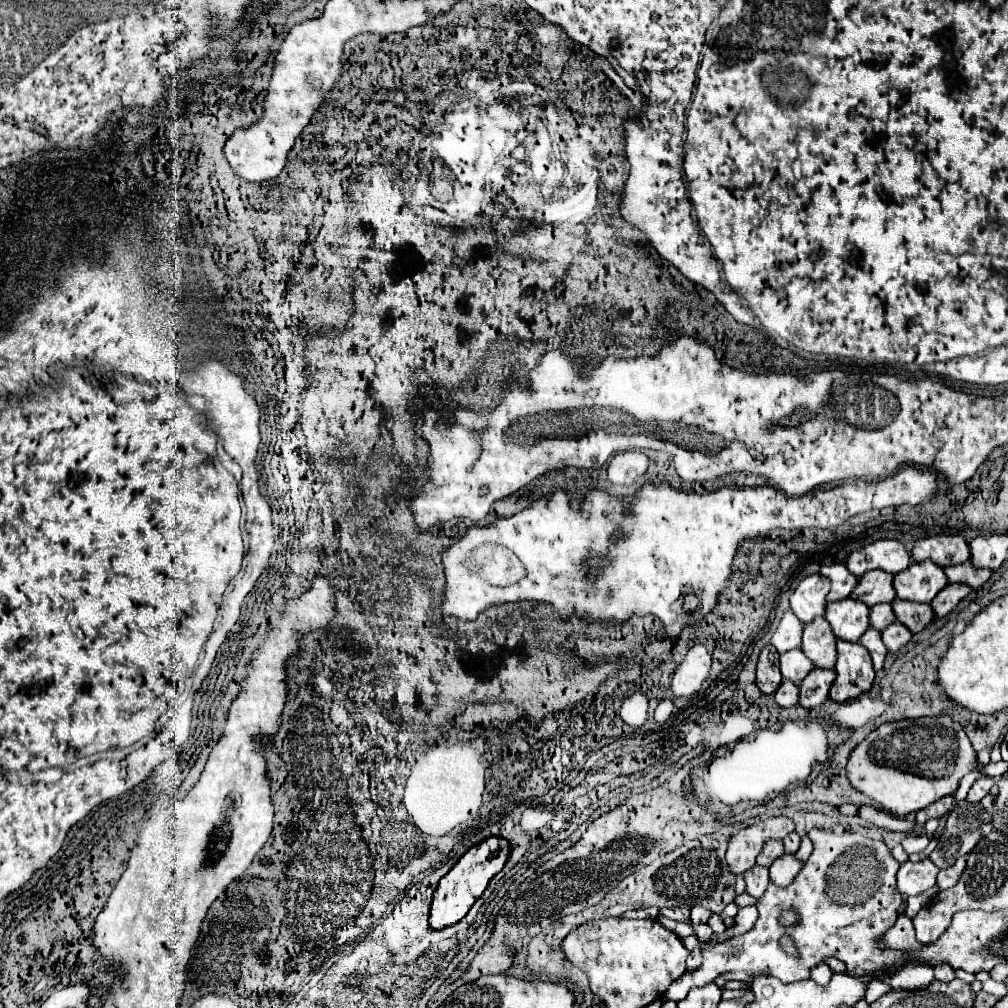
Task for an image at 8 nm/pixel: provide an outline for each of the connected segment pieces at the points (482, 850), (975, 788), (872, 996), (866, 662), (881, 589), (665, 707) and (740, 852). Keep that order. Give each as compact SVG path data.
M487 838L475 846L471 846L461 858L459 862L453 866L451 872L447 872L443 876L443 880L439 882L435 894L433 894L433 904L431 904L431 916L429 916L429 928L431 930L441 930L447 926L457 924L473 906L473 902L483 894L483 890L487 888L489 880L503 868L505 860L509 856L509 844L503 838Z
M981 776L981 778L977 778L975 780L975 784L971 786L971 790L969 790L969 794L967 794L967 800L969 802L979 802L985 794L989 794L989 790L993 788L993 778L991 776Z
M873 978L873 980L865 986L865 1000L871 1004L871 1002L875 1002L877 998L881 998L881 994L883 994L885 990L889 990L889 986L887 986L885 982L881 982L879 978L877 978L877 980Z
M837 640L837 678L831 686L829 698L835 702L845 702L859 698L873 684L875 670L871 666L869 652L859 642Z
M881 570L867 572L859 578L859 582L849 598L855 598L855 600L867 604L869 608L875 604L881 604L881 602L891 602L895 598L895 588L891 584L891 578L893 578L893 574L887 574Z
M665 698L665 700L661 700L659 706L655 708L655 714L653 714L653 716L655 716L658 724L665 724L670 719L673 710L673 702L671 702L669 698Z
M775 816L761 820L753 826L747 826L729 838L727 864L731 874L743 874L755 866L755 858L763 848L763 842L769 838L783 840L789 832L795 830L795 824L787 816Z

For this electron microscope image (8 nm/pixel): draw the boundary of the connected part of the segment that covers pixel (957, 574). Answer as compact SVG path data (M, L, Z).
M969 562L957 564L957 566L947 566L943 570L945 570L945 576L947 576L949 582L961 582L961 584L967 584L971 588L983 586L991 576L991 570L973 568Z

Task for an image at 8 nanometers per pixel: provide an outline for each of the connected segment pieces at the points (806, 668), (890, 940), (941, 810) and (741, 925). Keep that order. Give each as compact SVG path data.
M789 650L787 654L781 654L781 676L785 680L799 684L813 668L813 662L801 650Z
M899 916L897 922L881 936L881 944L889 950L921 950L925 944L921 944L915 938L915 932L911 930L911 918Z
M945 796L945 798L939 798L935 800L931 806L923 808L917 812L917 824L919 826L925 826L925 822L929 818L943 818L945 814L949 814L953 808L953 796Z
M755 905L747 906L747 908L739 908L737 916L735 916L735 928L731 932L739 934L739 932L747 932L752 928L758 918L758 911Z

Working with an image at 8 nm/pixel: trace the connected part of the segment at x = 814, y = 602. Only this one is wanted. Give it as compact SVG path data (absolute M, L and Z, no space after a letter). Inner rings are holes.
M821 574L807 576L791 594L791 610L795 616L807 624L815 616L825 614L825 596L827 596L827 578Z

